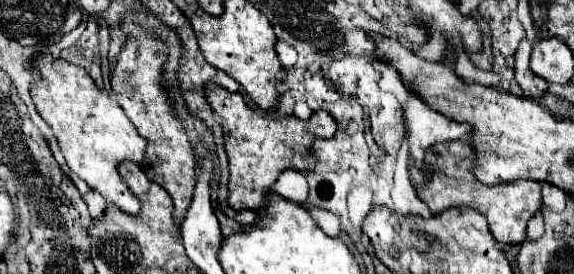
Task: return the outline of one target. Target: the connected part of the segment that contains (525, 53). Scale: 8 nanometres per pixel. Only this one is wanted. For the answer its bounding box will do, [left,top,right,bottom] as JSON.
[515,37,549,99]

